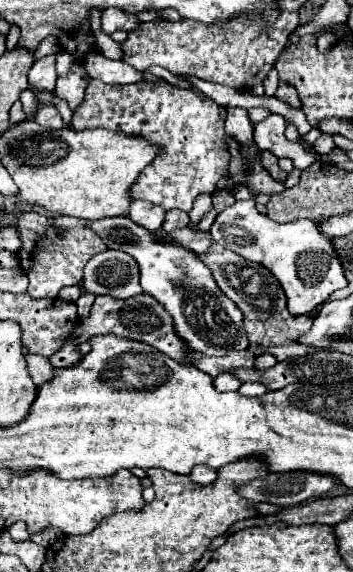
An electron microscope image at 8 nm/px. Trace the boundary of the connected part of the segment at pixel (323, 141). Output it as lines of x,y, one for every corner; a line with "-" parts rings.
320,135
318,141
314,143
314,149
316,149
316,153
320,153
320,155
328,155
334,147
336,147
336,145
334,145
334,141
332,141
330,135

